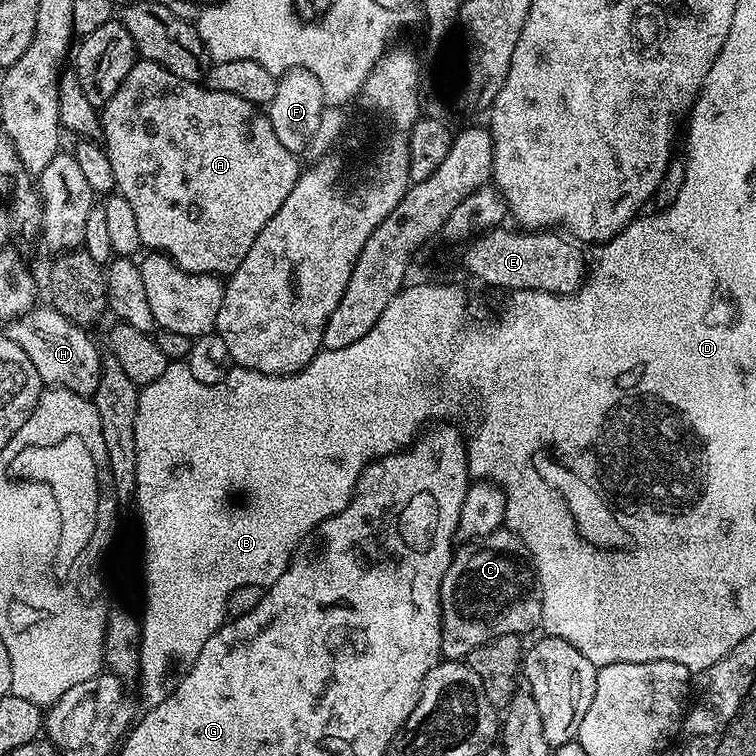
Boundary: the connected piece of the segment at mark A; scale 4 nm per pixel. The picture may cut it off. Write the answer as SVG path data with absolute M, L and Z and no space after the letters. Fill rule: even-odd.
M143 58L137 59L130 74L126 74L122 86L118 86L118 90L114 90L112 97L102 105L100 131L104 153L110 158L110 166L114 170L115 191L123 196L134 210L141 245L153 252L163 252L181 270L199 276L227 278L234 270L238 270L238 266L242 266L242 258L250 254L254 238L258 238L258 234L262 234L262 226L266 226L266 222L270 222L270 218L278 214L278 206L286 202L286 194L294 190L294 182L298 182L302 171L298 156L278 142L267 115L257 105L246 102L246 98L238 98L238 94L222 94L222 90L210 90L203 83L178 78L170 74L170 70Z

